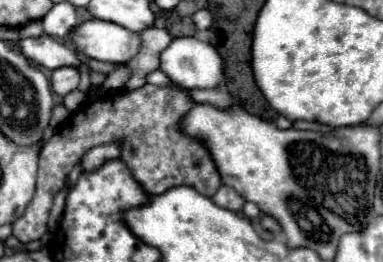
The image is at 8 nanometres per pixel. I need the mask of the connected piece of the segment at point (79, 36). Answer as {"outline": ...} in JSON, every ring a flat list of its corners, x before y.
{"outline":[[86,20,72,30,72,46,88,58,102,62,128,62,140,48,140,34,114,22]]}

